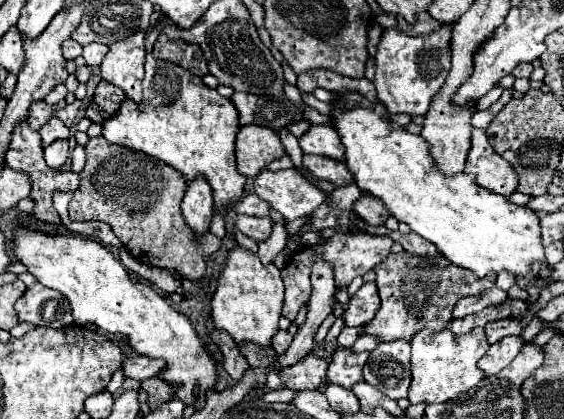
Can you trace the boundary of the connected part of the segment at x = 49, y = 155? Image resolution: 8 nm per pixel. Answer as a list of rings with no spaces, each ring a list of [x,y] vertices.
[[[54,141],[52,145],[44,147],[44,159],[52,169],[62,169],[68,159],[68,153],[70,153],[68,141]]]

